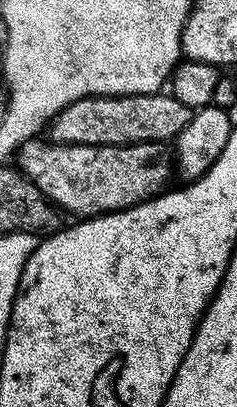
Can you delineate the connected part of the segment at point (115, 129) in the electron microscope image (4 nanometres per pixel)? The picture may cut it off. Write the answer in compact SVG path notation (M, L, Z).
M158 92L155 94L98 94L96 98L80 98L79 100L75 100L67 108L60 110L58 114L53 117L52 123L48 127L47 134L49 132L48 137L62 146L124 146L126 144L151 141L164 143L166 140L176 139L177 134L183 132L183 128L187 128L187 124L192 120L193 115L194 111L190 106L183 104L169 92Z

